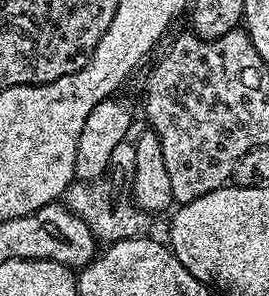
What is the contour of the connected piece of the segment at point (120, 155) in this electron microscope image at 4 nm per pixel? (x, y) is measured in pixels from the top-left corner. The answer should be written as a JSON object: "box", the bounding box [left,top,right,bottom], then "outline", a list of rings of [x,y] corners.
{"box":[61,140,152,243],"outline":[[[130,140],[117,143],[109,167],[98,181],[75,181],[64,191],[61,201],[93,231],[96,242],[110,243],[142,237],[148,232],[152,218],[143,209],[138,209],[128,196],[133,171],[137,167],[137,151]]]}

